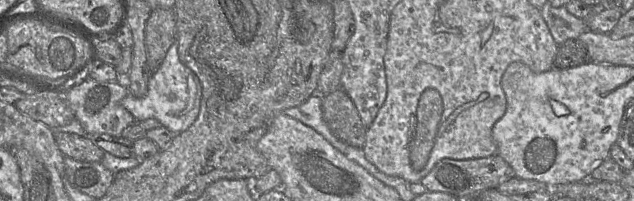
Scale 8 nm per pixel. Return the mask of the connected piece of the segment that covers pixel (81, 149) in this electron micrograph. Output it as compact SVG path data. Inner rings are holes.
M55 132L57 146L64 156L81 162L101 162L105 151L87 136L67 132Z

